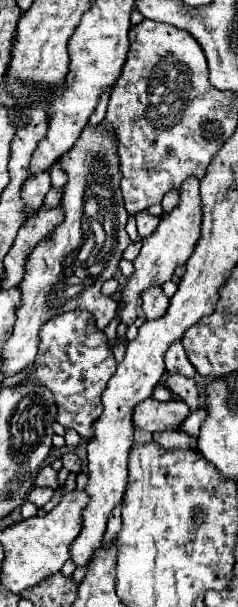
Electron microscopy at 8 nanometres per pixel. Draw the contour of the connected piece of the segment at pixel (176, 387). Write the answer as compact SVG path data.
M168 373L164 385L166 385L168 391L172 391L176 397L180 397L190 409L196 409L198 407L198 391L196 391L194 379L184 377L184 375Z

